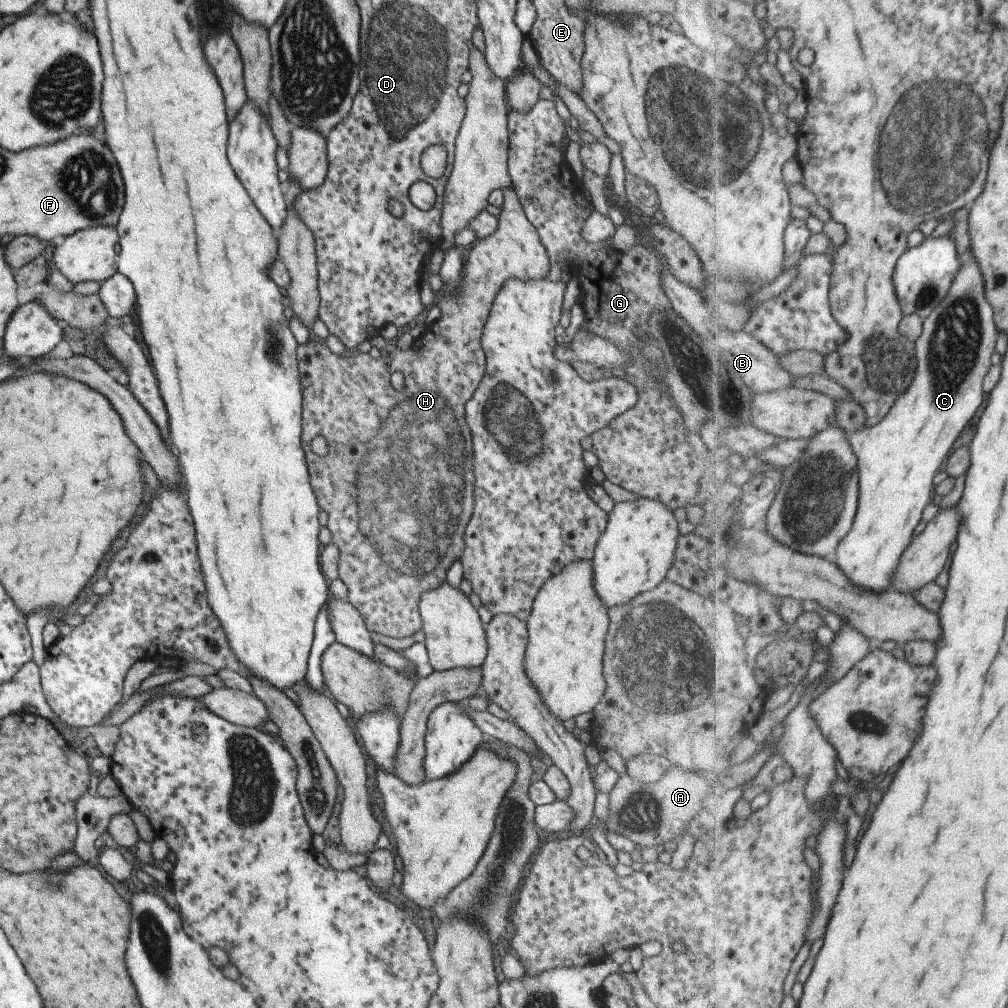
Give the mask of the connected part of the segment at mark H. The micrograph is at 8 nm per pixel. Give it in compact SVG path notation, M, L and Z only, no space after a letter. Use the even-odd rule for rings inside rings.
M512 187L504 188L502 191L503 202L500 207L498 227L491 234L486 234L485 238L473 242L466 249L464 267L462 268L462 278L458 292L451 297L446 293L433 310L429 322L422 329L421 336L413 342L413 347L407 351L400 351L394 345L390 345L387 356L379 355L375 359L375 364L387 364L383 366L385 372L399 372L403 374L406 389L404 392L397 392L393 388L365 388L365 384L373 382L369 380L369 372L365 370L365 360L371 358L369 353L350 354L346 357L335 355L327 349L322 340L315 337L308 338L303 344L298 344L296 348L296 359L298 360L298 373L300 374L300 389L302 392L302 424L301 440L304 457L309 473L309 482L316 496L318 508L327 514L326 528L331 534L330 542L339 551L338 556L338 579L345 584L347 589L347 602L354 606L364 620L366 629L369 632L377 632L393 638L411 636L413 632L421 628L420 614L418 613L418 600L424 590L435 588L445 582L445 572L449 566L459 560L463 550L462 532L466 522L469 520L474 505L472 486L474 476L472 473L472 442L470 430L464 419L464 404L471 398L477 383L481 380L484 373L484 352L480 345L481 331L484 322L487 320L489 309L491 308L496 292L507 279L521 279L530 281L533 279L546 278L549 268L549 259L539 240L535 227L527 220L523 209L520 207L519 199ZM312 438L323 438L323 442L329 443L328 451L324 456L316 456L309 447Z

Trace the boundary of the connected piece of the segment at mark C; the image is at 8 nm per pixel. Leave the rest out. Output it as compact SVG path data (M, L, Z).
M963 207L957 214L949 216L949 219L954 219L954 227L948 234L958 243L958 250L961 251L962 262L965 264L961 273L955 277L947 296L924 319L923 334L915 342L918 368L910 389L899 395L894 409L877 425L865 426L856 433L847 434L850 445L858 456L859 506L851 532L839 544L834 560L854 583L867 590L881 593L883 589L895 586L901 560L916 536L915 528L919 526L927 504L931 502L937 470L949 458L951 448L967 428L969 420L973 420L979 408L985 404L983 380L991 368L991 358L1000 330L995 322L994 308L991 308L985 296L984 274L972 254L969 217L970 207Z

